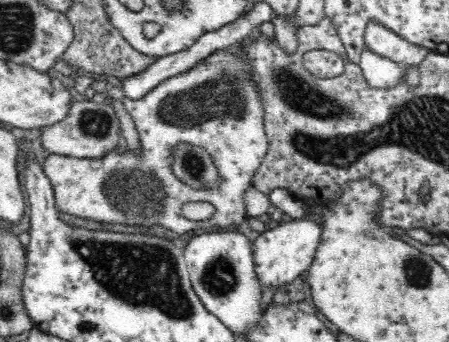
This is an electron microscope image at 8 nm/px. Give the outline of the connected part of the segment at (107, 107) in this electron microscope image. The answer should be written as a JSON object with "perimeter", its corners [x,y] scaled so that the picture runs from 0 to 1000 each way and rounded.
{"perimeter":[[[203,289],[156,298],[147,345],[89,374],[89,421],[96,439],[107,439],[111,450],[189,465],[223,462],[241,439],[254,439],[263,427],[263,404],[267,404],[267,351],[249,307]]]}

